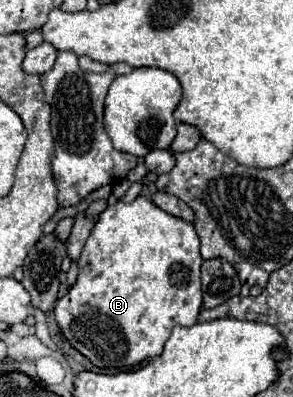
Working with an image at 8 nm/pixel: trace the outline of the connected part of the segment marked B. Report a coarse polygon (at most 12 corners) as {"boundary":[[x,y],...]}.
{"boundary":[[110,196],[56,304],[98,368],[202,308],[194,224]]}

